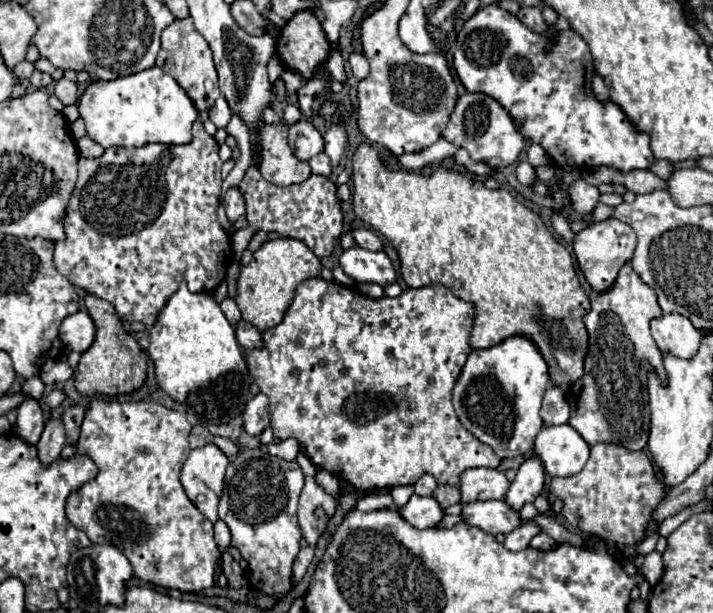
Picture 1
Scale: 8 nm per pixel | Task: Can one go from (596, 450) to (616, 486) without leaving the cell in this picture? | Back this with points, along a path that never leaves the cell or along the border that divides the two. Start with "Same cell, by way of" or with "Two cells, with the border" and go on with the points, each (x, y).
Same cell, by way of (601, 469)

